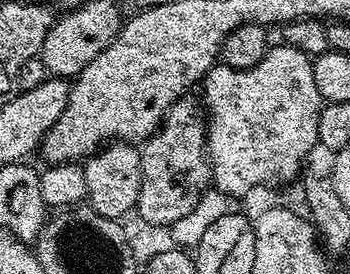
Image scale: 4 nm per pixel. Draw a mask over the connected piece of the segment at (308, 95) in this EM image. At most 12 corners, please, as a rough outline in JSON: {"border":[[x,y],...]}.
{"border":[[313,59],[203,80],[211,183],[289,183],[318,146]]}

